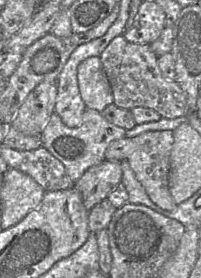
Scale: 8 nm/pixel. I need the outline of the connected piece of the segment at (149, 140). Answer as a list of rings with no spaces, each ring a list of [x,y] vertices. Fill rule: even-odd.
[[[171,130],[148,131],[133,138],[124,137],[109,144],[105,151],[105,160],[120,163],[127,161],[149,198],[160,208],[171,211],[177,206],[170,194],[168,184],[173,142],[174,136]]]

